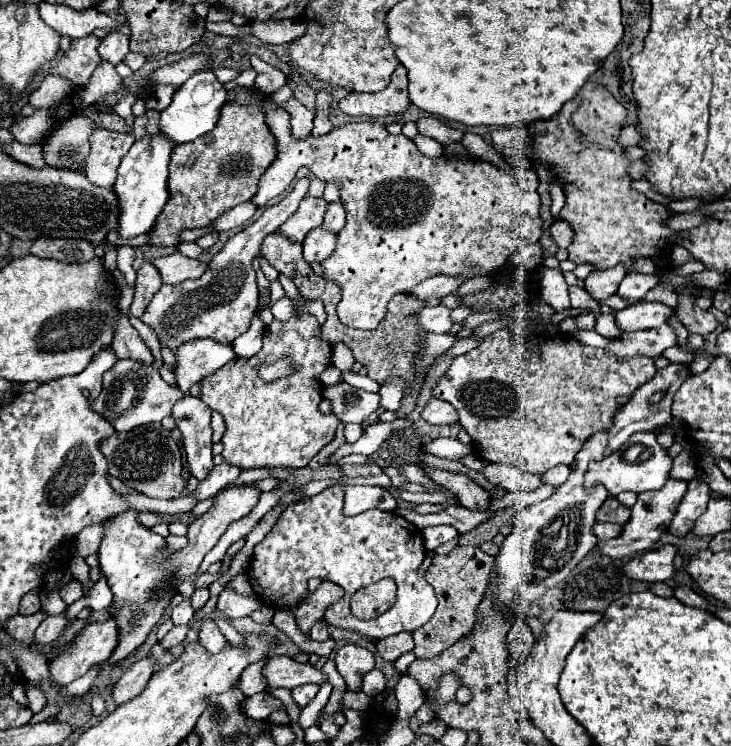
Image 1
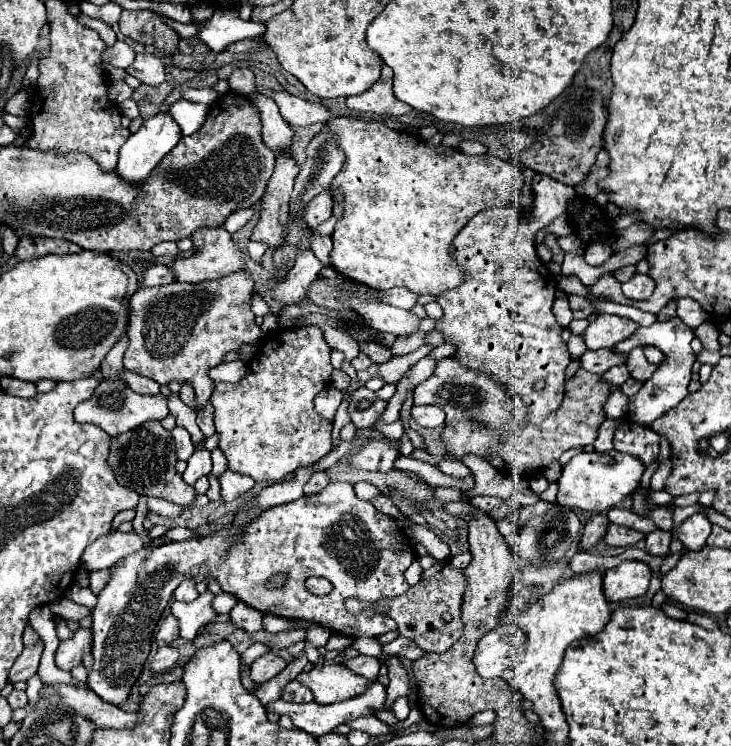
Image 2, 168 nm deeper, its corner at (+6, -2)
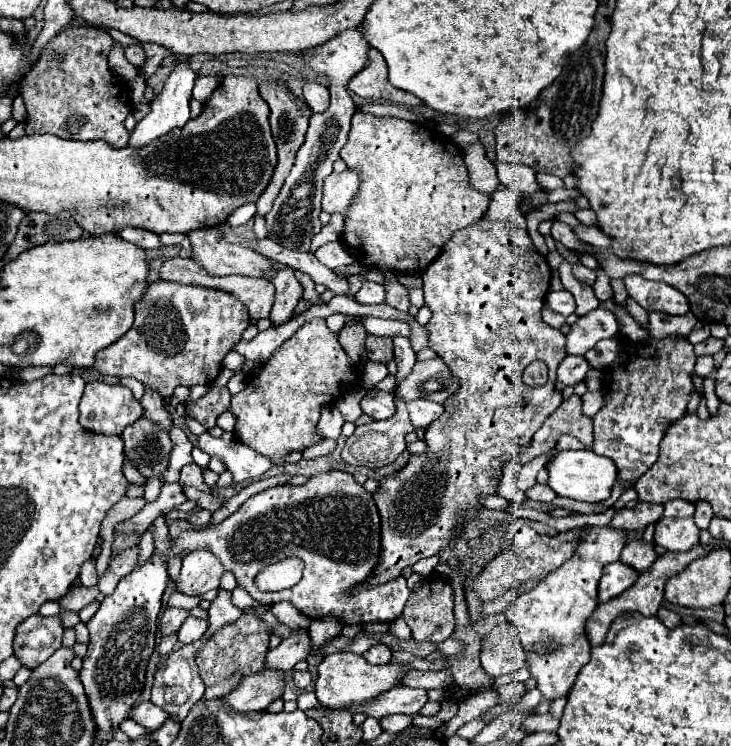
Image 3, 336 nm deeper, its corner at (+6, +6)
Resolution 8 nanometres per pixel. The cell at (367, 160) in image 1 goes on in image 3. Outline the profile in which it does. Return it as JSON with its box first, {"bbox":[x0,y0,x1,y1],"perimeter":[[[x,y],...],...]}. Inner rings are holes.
{"bbox":[340,111,490,273],"perimeter":[[[356,111],[348,141],[342,149],[342,159],[350,169],[360,173],[360,189],[358,195],[354,195],[352,205],[346,209],[340,241],[354,255],[354,259],[366,267],[384,267],[396,273],[422,273],[428,263],[438,257],[452,233],[476,223],[486,213],[490,203],[490,195],[476,191],[470,185],[462,149],[444,133],[426,129],[418,123]]]}

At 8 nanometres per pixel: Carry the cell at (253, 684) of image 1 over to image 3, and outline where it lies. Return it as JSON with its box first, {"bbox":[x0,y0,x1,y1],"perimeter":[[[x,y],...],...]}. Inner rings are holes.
{"bbox":[266,633,310,671],"perimeter":[[[306,633],[290,635],[288,639],[282,639],[282,643],[274,649],[268,649],[266,653],[266,667],[290,671],[298,661],[306,659],[310,651],[310,639]]]}

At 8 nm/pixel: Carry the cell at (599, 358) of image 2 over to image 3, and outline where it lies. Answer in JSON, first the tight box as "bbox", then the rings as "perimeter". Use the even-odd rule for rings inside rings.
{"bbox":[556,355,590,387],"perimeter":[[[568,355],[560,367],[558,367],[558,383],[556,387],[566,387],[566,385],[576,385],[586,377],[590,369],[590,363],[584,355]]]}

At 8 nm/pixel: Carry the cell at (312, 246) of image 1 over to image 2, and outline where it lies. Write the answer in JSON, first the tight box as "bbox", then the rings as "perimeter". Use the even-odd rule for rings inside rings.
{"bbox":[272,249,322,307],"perimeter":[[[310,249],[300,251],[298,257],[296,257],[294,267],[288,271],[286,279],[280,285],[274,287],[274,291],[272,291],[274,299],[282,307],[300,303],[306,297],[312,281],[318,279],[320,269],[322,269],[322,263],[318,263],[316,255]]]}

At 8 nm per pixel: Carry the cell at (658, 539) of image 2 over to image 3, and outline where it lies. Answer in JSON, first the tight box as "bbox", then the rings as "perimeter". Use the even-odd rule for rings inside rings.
{"bbox":[620,539,658,571],"perimeter":[[[642,539],[640,541],[632,541],[624,547],[622,555],[620,555],[620,561],[634,567],[636,571],[646,571],[652,567],[652,563],[658,559],[656,555],[656,543],[644,543]]]}

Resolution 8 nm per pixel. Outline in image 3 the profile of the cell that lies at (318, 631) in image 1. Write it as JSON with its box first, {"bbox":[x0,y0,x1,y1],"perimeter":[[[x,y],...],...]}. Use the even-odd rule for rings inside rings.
{"bbox":[224,669,284,711],"perimeter":[[[264,669],[258,675],[248,675],[244,681],[224,697],[236,711],[264,711],[274,699],[284,693],[284,673]]]}

